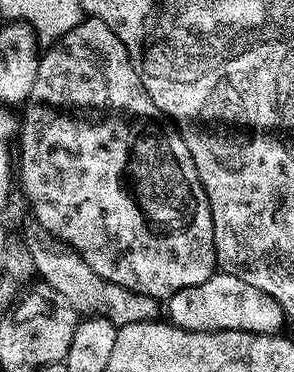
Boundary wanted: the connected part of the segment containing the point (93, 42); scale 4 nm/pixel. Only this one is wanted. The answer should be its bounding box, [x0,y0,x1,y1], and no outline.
[17,18,217,302]

